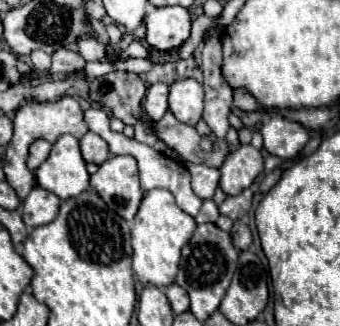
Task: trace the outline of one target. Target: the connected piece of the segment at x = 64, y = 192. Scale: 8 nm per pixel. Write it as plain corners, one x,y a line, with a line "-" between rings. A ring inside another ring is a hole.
61,135
49,157
35,169
39,187
55,193
59,199
69,199
89,187
87,165
79,151
79,141
73,135

